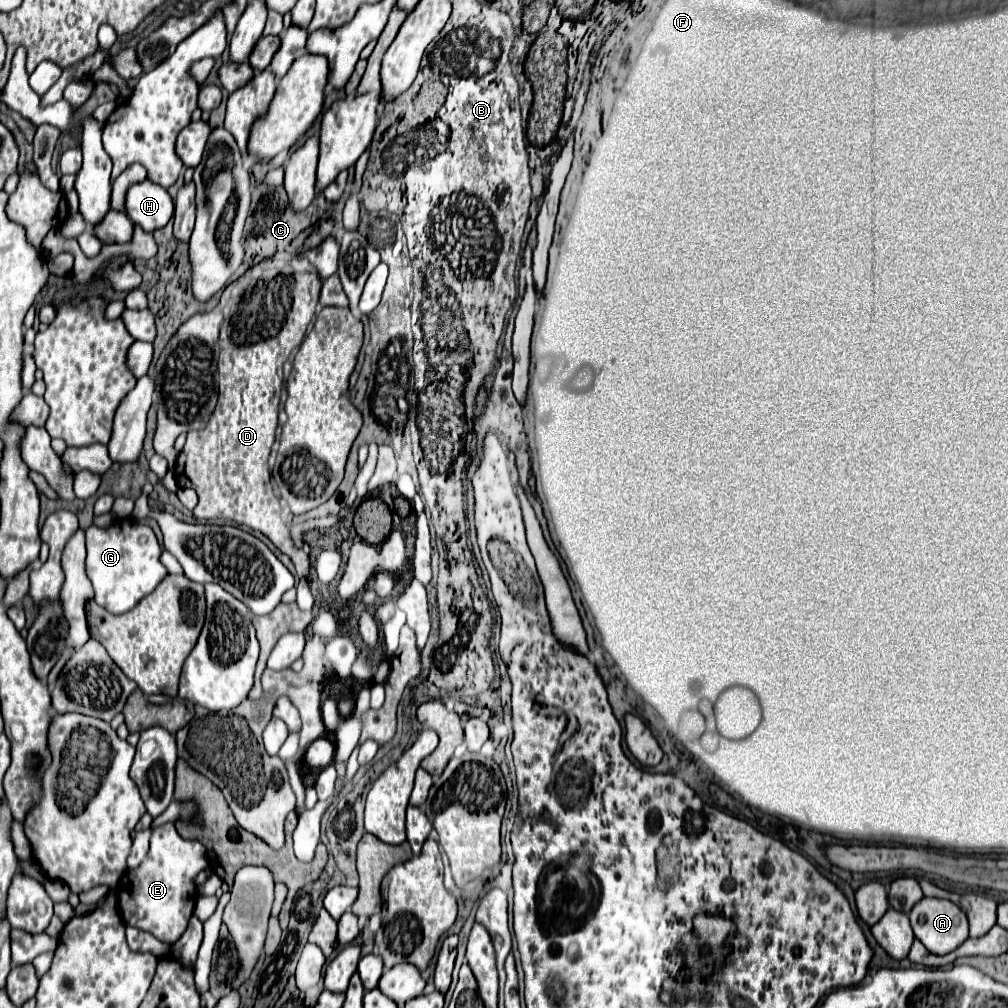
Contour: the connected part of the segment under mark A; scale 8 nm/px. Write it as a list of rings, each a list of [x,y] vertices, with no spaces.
[[[920,899],[910,911],[910,923],[916,939],[934,955],[946,955],[968,939],[968,919],[948,899]]]

